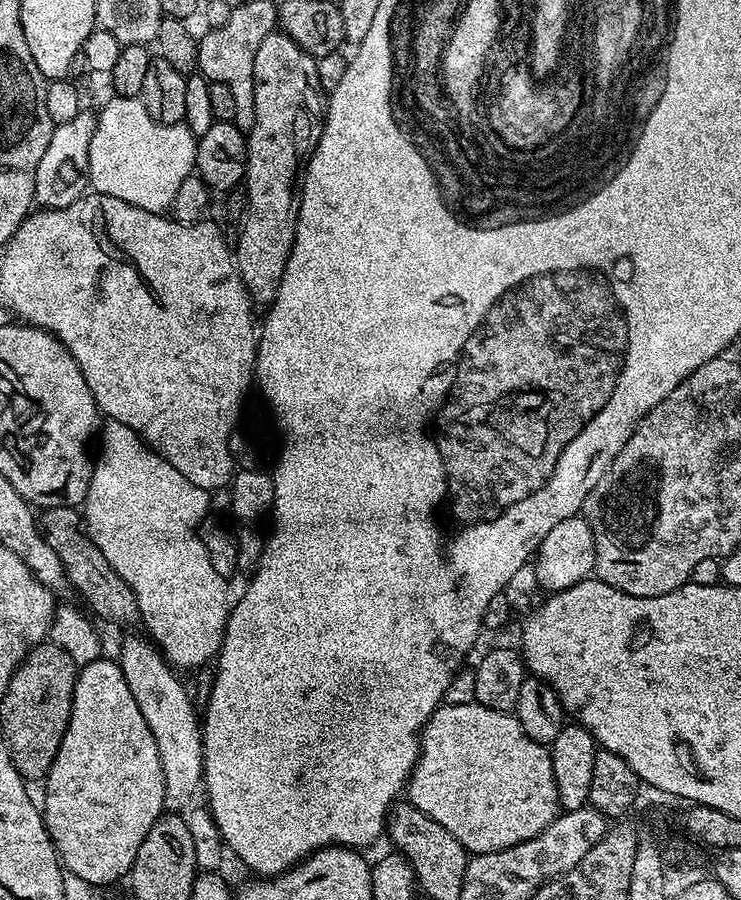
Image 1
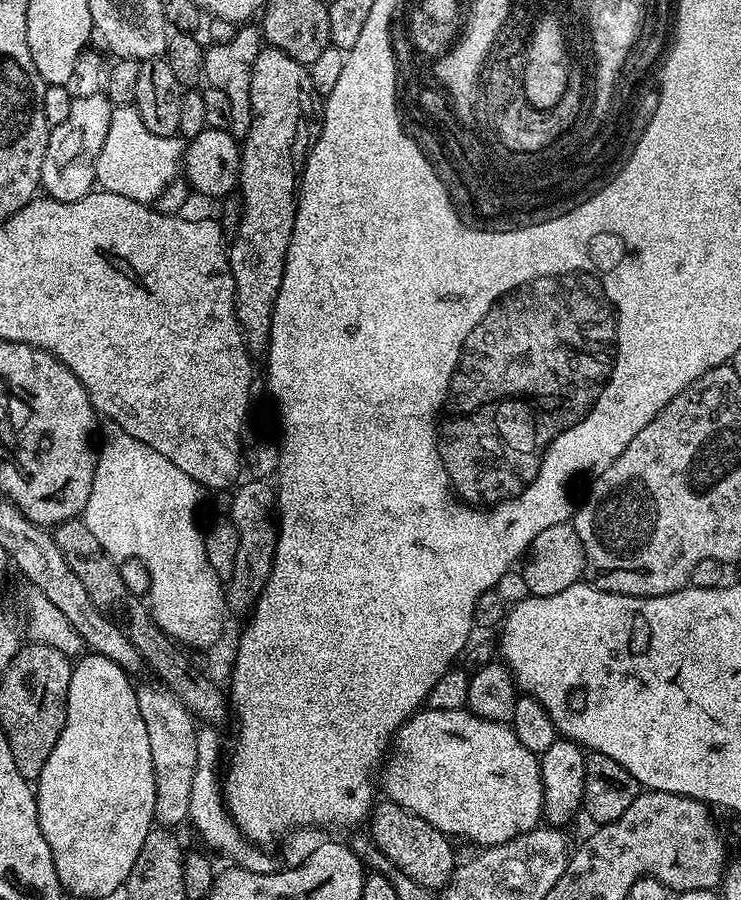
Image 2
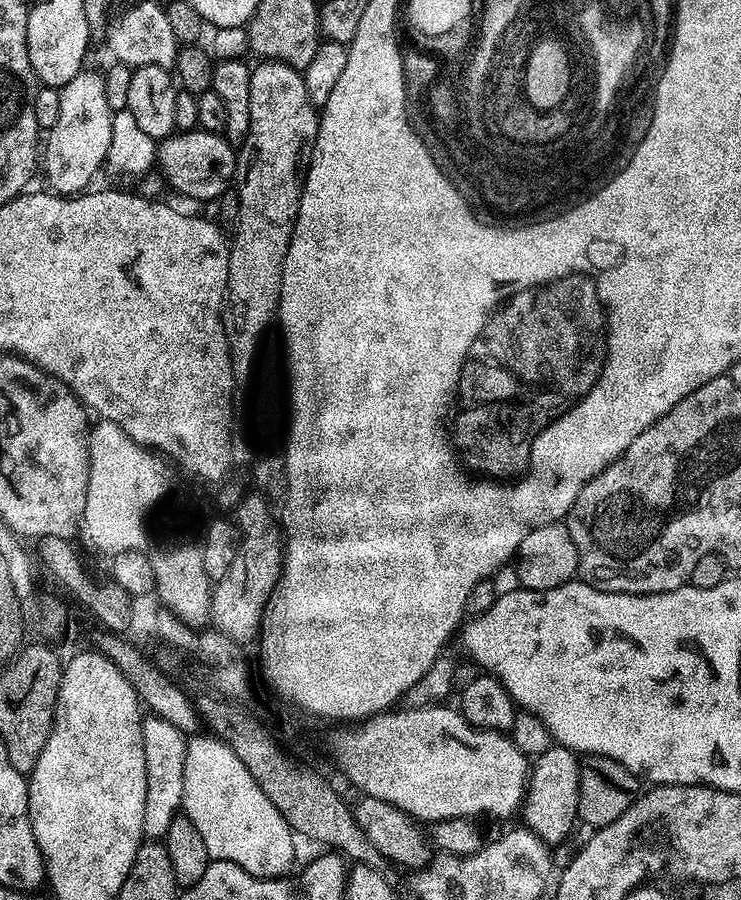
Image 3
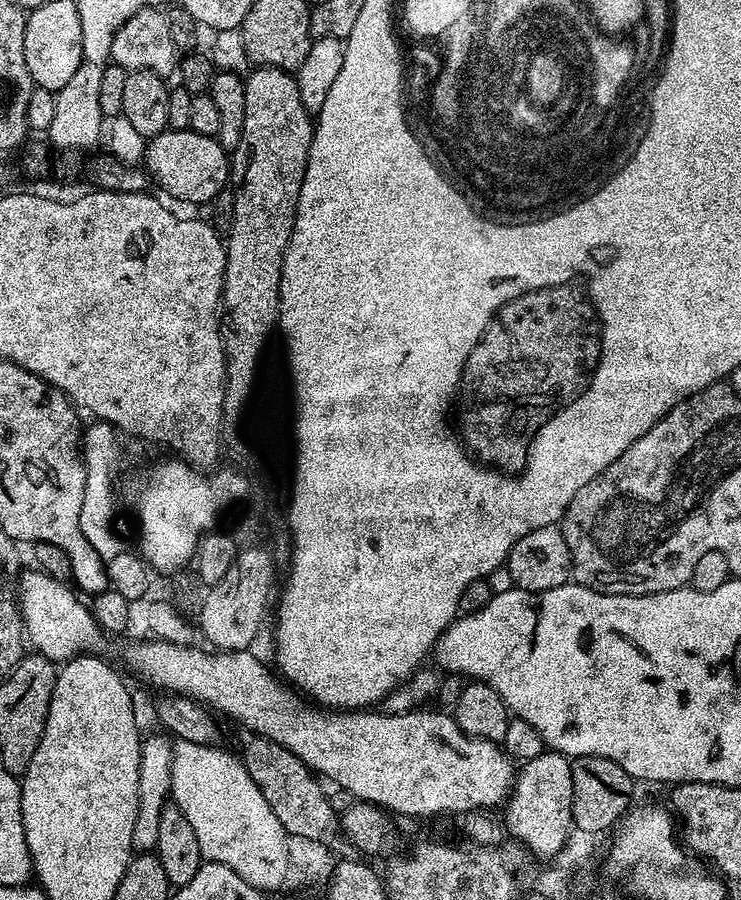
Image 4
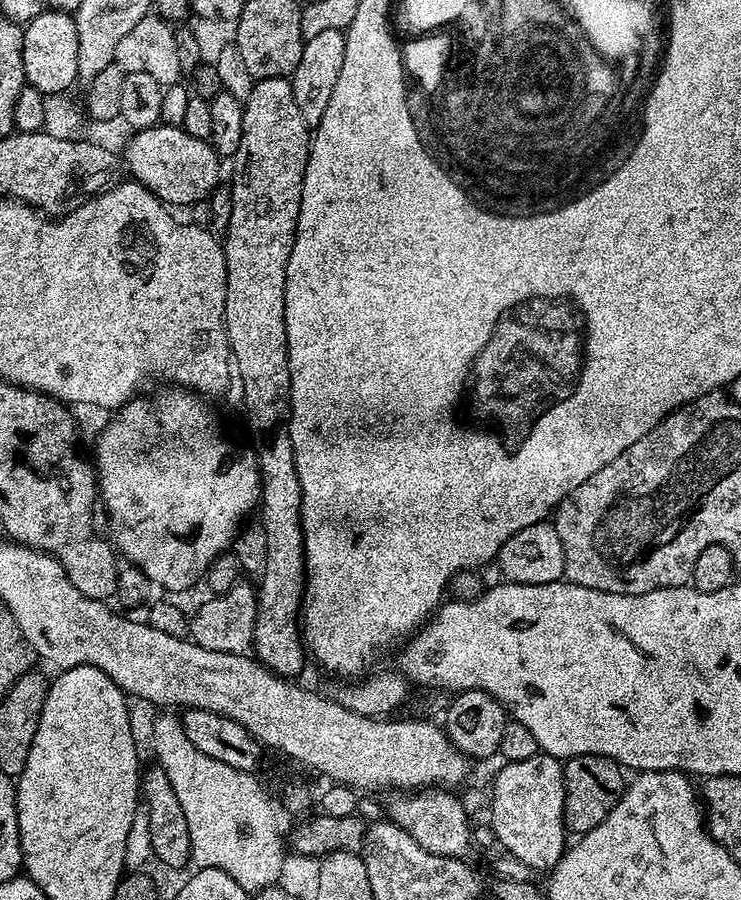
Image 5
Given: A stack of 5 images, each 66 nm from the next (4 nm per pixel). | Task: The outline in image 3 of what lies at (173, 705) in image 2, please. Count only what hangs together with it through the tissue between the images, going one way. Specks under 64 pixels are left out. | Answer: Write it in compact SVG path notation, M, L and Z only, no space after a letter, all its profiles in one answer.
M148 714L142 720L142 750L146 750L146 814L142 814L144 835L160 840L170 830L170 822L181 815L184 806L184 775L188 740L162 717Z

